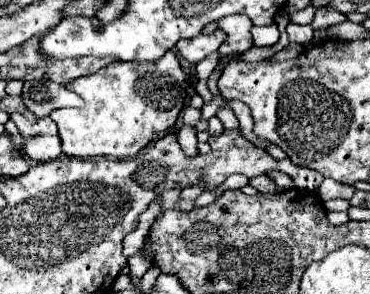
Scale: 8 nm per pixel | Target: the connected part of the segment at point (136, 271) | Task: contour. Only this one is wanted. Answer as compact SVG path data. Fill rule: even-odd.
M143 250L137 252L137 254L133 254L133 256L127 260L127 264L129 264L129 268L131 268L131 272L129 272L131 278L141 278L141 276L151 268L151 264L145 262L145 252L143 252Z

